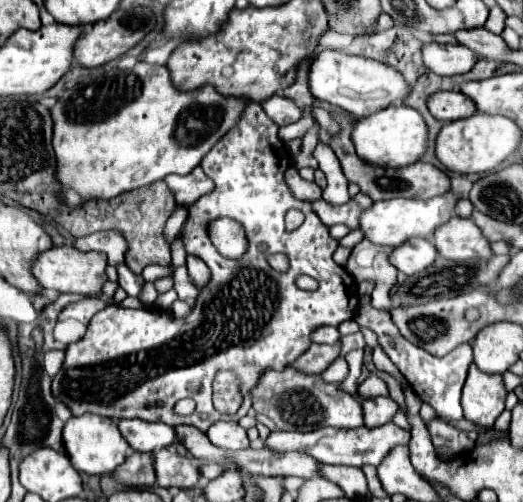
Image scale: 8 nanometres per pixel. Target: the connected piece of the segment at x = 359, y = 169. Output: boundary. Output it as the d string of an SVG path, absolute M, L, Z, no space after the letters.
M330 113L332 119L340 125L340 131L338 133L330 133L326 131L324 127L318 125L318 141L328 145L338 161L340 161L340 167L342 167L342 173L346 175L346 179L350 183L356 183L360 187L360 191L364 195L368 195L372 201L382 201L382 199L394 199L394 197L434 197L438 193L446 193L446 189L450 189L450 179L446 173L442 173L438 167L430 165L430 163L424 163L424 161L418 161L414 165L406 165L406 167L400 167L400 169L392 169L392 167L378 167L378 165L372 165L368 161L364 161L362 157L358 157L354 145L352 145L352 139L350 139L350 133L354 129L354 123L356 119L344 115L344 113Z

